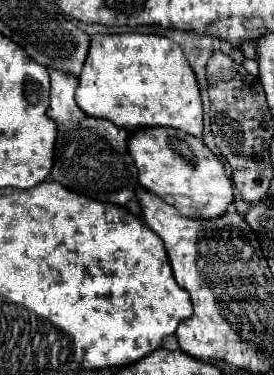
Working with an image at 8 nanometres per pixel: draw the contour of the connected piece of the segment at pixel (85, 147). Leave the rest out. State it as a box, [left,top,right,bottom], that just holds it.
[47,70,139,216]

